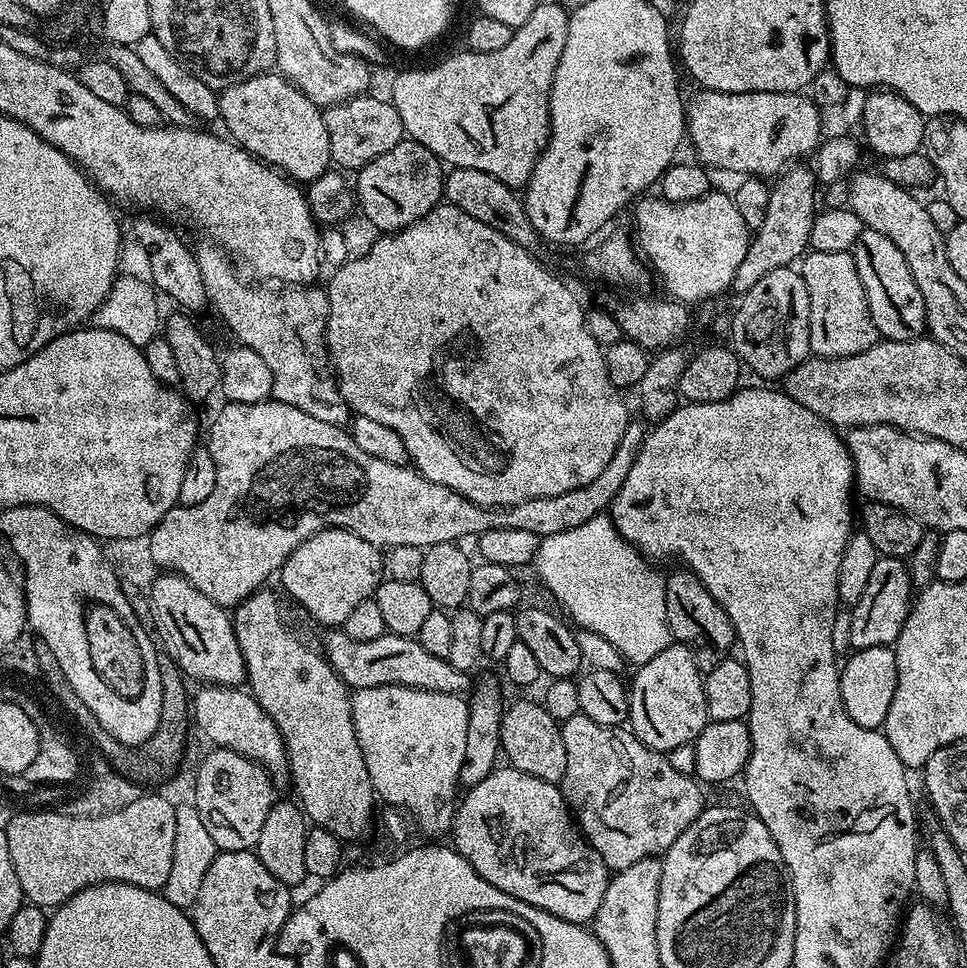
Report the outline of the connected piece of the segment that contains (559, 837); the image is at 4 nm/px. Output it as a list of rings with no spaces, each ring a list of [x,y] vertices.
[[[500,766],[482,778],[478,786],[463,794],[464,801],[455,805],[451,822],[451,847],[462,854],[462,858],[466,858],[466,862],[470,862],[490,886],[498,886],[498,890],[566,922],[587,925],[596,915],[598,906],[602,906],[602,894],[606,894],[610,870],[602,862],[598,850],[592,848],[574,823],[563,791],[542,778],[534,778],[511,766]]]

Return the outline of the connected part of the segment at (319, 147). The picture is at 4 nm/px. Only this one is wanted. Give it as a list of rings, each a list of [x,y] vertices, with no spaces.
[[[272,70],[261,72],[259,76],[223,89],[219,98],[219,119],[224,120],[225,126],[228,127],[227,135],[251,156],[263,160],[265,164],[271,164],[273,168],[296,182],[311,182],[329,171],[332,164],[330,134],[326,134],[323,111],[317,104],[310,102],[310,98],[306,98],[306,94],[302,94],[302,90],[295,88],[285,76]]]

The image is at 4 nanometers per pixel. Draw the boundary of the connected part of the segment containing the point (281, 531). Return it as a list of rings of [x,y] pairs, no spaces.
[[[275,398],[254,402],[253,404],[228,402],[223,406],[225,408],[213,418],[212,425],[209,428],[207,425],[206,428],[206,436],[208,432],[206,447],[214,458],[214,470],[218,470],[218,482],[214,482],[214,494],[210,494],[210,498],[206,498],[206,502],[198,502],[198,506],[177,506],[172,508],[152,527],[152,531],[148,533],[147,537],[150,542],[150,554],[157,569],[184,576],[198,590],[202,590],[202,594],[206,594],[206,598],[210,598],[225,610],[235,609],[236,605],[242,603],[247,596],[253,596],[254,593],[261,591],[267,585],[264,583],[271,576],[273,579],[274,574],[279,573],[280,567],[284,565],[286,558],[290,556],[293,550],[306,538],[314,535],[315,532],[322,531],[324,528],[345,528],[354,534],[358,534],[358,538],[366,538],[366,542],[375,544],[381,550],[387,550],[394,546],[418,546],[426,549],[432,544],[454,544],[464,542],[467,536],[478,538],[486,530],[527,530],[529,534],[541,538],[550,534],[562,534],[562,530],[574,530],[574,526],[582,526],[582,522],[590,522],[590,518],[607,513],[611,509],[618,490],[622,490],[622,482],[626,482],[626,474],[630,474],[630,466],[634,466],[634,458],[638,458],[638,450],[644,445],[646,435],[646,424],[643,419],[629,419],[626,430],[622,434],[622,442],[618,446],[618,450],[614,450],[614,458],[610,458],[610,462],[606,462],[606,470],[602,470],[602,474],[598,474],[598,478],[594,478],[594,482],[590,482],[578,490],[566,490],[566,494],[530,498],[517,504],[510,504],[507,508],[487,508],[486,505],[474,502],[438,482],[430,482],[411,466],[394,466],[390,462],[381,462],[379,458],[374,458],[374,454],[366,454],[366,450],[362,450],[354,443],[351,435],[343,427],[330,422],[318,422],[318,418],[310,418],[310,414],[306,414],[306,410],[298,410],[298,406],[290,406],[286,402]]]

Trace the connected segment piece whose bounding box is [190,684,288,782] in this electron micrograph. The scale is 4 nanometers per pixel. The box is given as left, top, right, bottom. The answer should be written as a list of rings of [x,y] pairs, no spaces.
[[[209,684],[197,689],[190,704],[190,712],[195,727],[196,724],[200,727],[200,732],[209,740],[209,745],[229,748],[250,758],[255,764],[260,764],[273,781],[279,782],[288,776],[288,755],[284,752],[282,734],[278,734],[278,726],[274,726],[270,714],[258,706],[251,692],[240,686],[223,688],[220,684]]]

